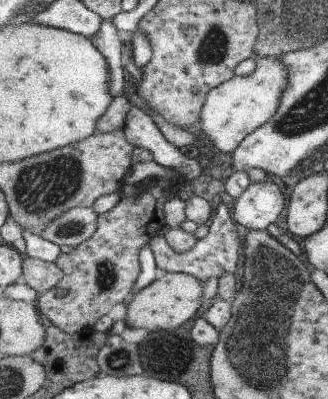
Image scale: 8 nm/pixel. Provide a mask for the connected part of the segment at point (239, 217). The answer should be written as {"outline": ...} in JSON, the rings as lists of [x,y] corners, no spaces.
{"outline":[[[270,178],[266,182],[252,182],[232,205],[234,220],[247,229],[267,230],[286,215],[286,198],[282,192]]]}

